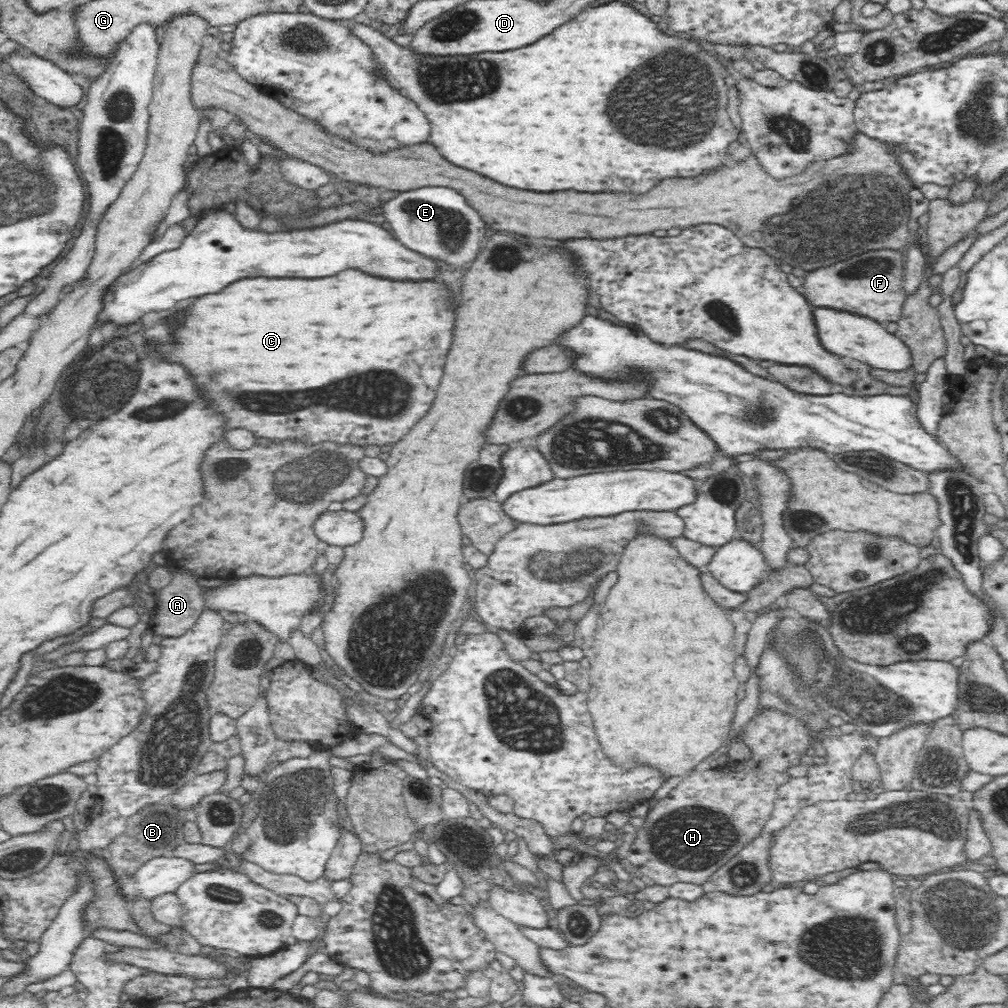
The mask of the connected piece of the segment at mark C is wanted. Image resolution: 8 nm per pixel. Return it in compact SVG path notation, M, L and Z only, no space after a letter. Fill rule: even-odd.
M344 270L328 278L244 278L240 282L230 284L226 290L210 296L198 298L192 308L188 322L178 332L178 348L174 348L168 358L180 360L184 366L188 366L198 382L208 388L208 394L214 398L218 410L222 410L228 416L228 429L246 426L246 430L254 433L256 438L262 437L271 441L280 441L290 437L302 439L309 443L320 441L336 441L337 443L352 443L364 446L386 446L397 443L410 429L430 410L438 380L442 376L442 366L446 362L446 354L452 346L456 328L456 298L452 290L446 288L442 280L392 280L382 276L372 276L360 270ZM212 372L218 372L216 384L210 376ZM426 390L432 390L432 396L426 396ZM232 418L240 418L242 422L234 426Z

